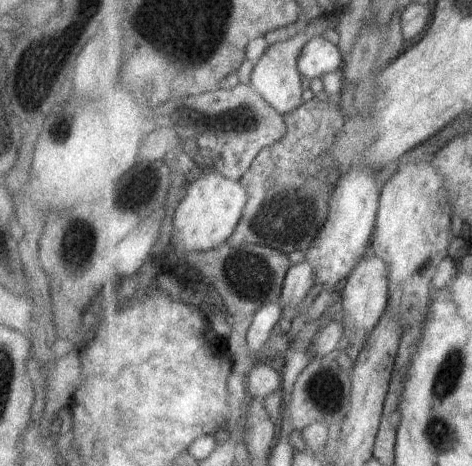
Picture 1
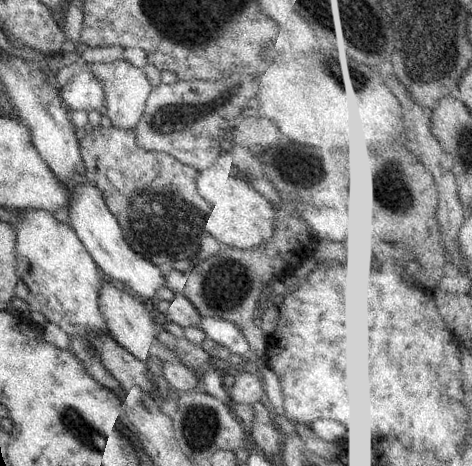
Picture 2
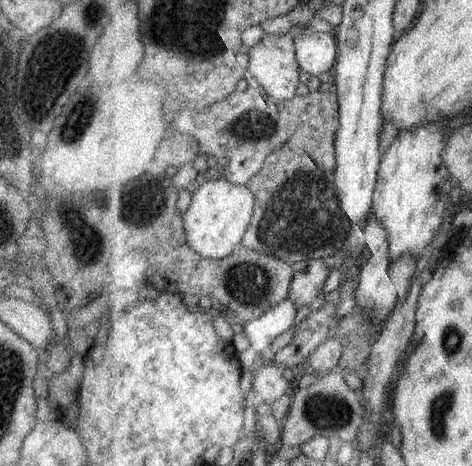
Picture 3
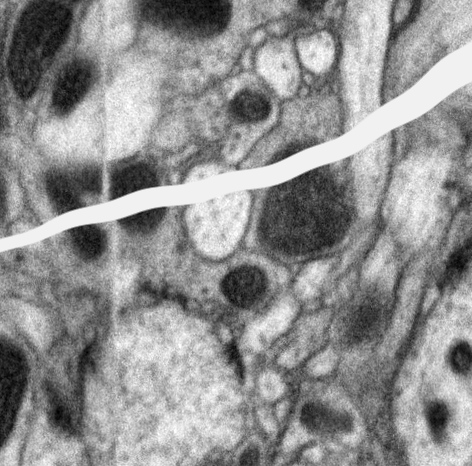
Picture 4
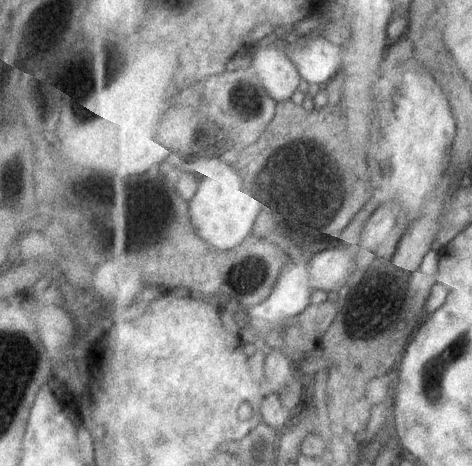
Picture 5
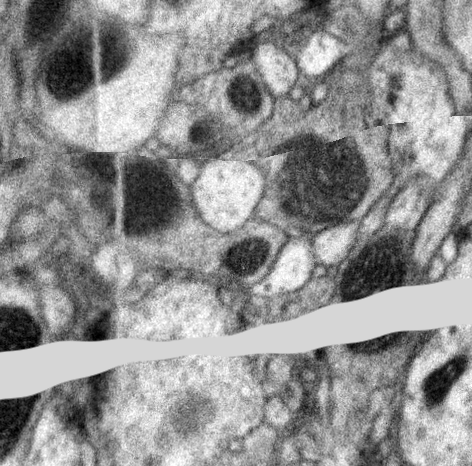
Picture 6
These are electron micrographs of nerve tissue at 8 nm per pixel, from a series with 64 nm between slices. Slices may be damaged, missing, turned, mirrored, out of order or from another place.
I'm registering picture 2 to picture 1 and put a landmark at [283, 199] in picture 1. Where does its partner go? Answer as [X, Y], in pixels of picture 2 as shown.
[165, 207]

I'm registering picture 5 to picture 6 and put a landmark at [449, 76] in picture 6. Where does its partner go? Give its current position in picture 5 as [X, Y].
[452, 85]

